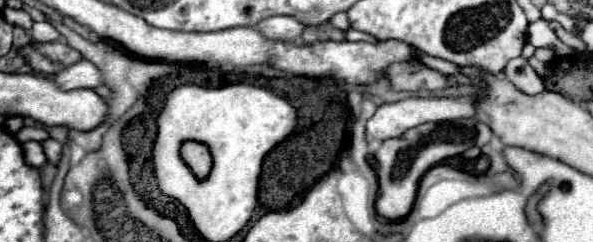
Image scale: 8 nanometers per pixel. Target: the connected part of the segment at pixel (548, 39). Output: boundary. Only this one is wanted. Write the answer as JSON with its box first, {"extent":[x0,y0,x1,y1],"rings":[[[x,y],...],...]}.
{"extent":[528,19,572,57],"rings":[[[538,19],[538,21],[534,21],[534,23],[528,25],[528,41],[534,47],[550,47],[550,49],[554,49],[556,57],[568,57],[568,55],[572,55],[572,49],[560,43],[560,39],[550,29],[550,25],[548,25],[546,19]]]}

